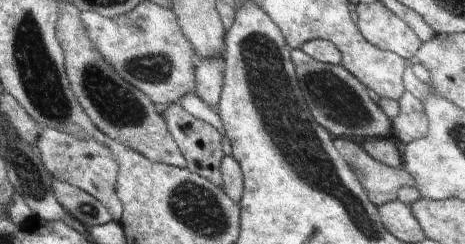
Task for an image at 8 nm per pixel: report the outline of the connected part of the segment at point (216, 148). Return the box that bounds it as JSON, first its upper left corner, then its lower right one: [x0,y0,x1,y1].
[161,104,225,185]

